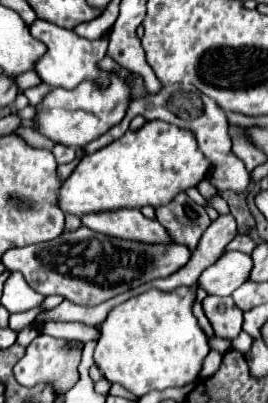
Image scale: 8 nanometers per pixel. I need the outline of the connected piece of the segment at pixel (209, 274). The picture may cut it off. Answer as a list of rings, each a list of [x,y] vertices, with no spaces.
[[[226,252],[218,262],[208,266],[200,278],[198,288],[210,296],[230,296],[242,282],[246,282],[252,268],[252,258],[242,252]]]

